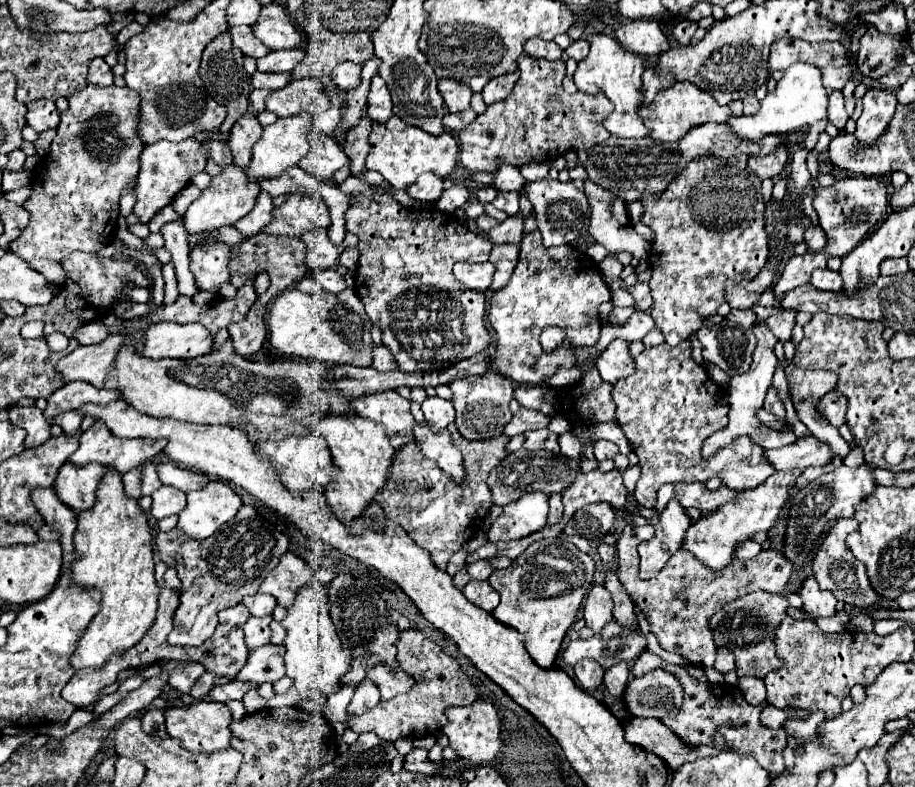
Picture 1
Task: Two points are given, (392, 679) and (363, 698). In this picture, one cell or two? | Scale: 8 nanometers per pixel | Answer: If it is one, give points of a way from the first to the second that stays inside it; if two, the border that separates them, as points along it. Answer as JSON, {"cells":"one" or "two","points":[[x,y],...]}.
{"cells":"two","points":[[366,679],[371,679],[371,681],[374,681],[374,684],[376,684],[376,686],[378,687],[381,696],[381,701]]}

